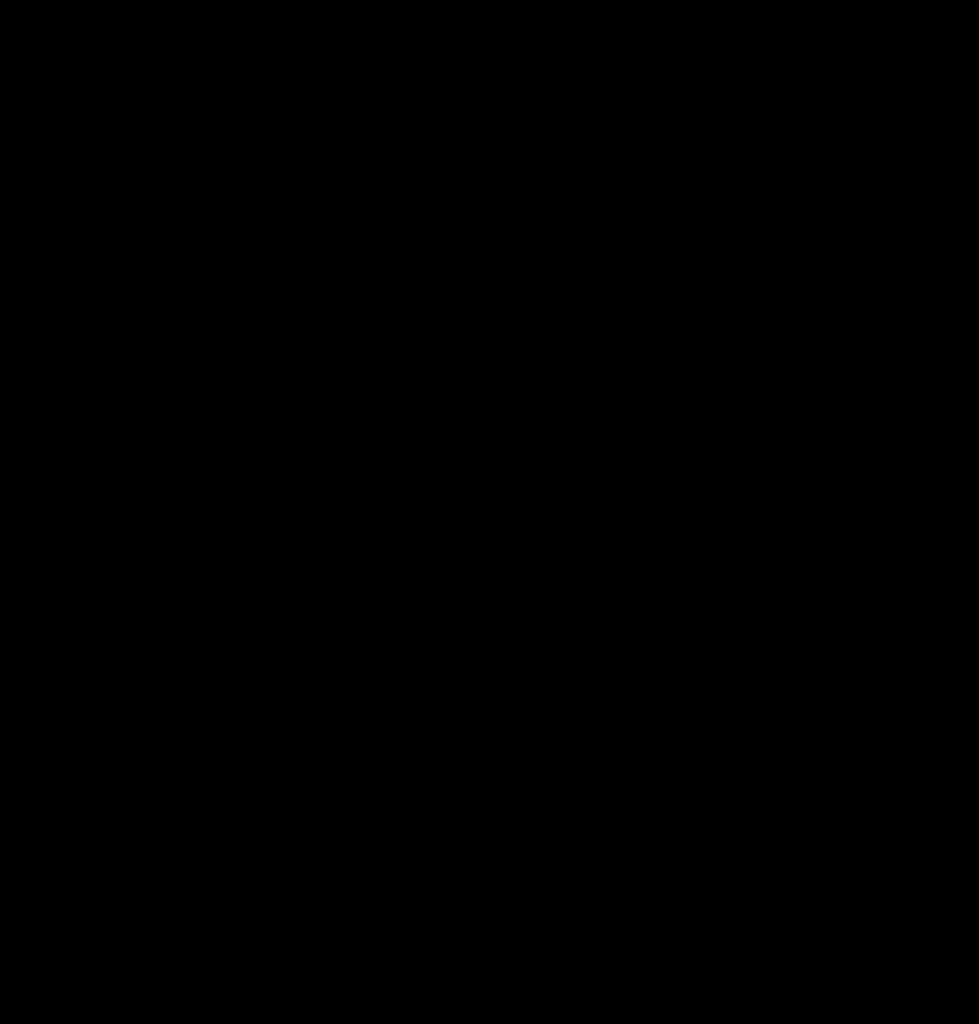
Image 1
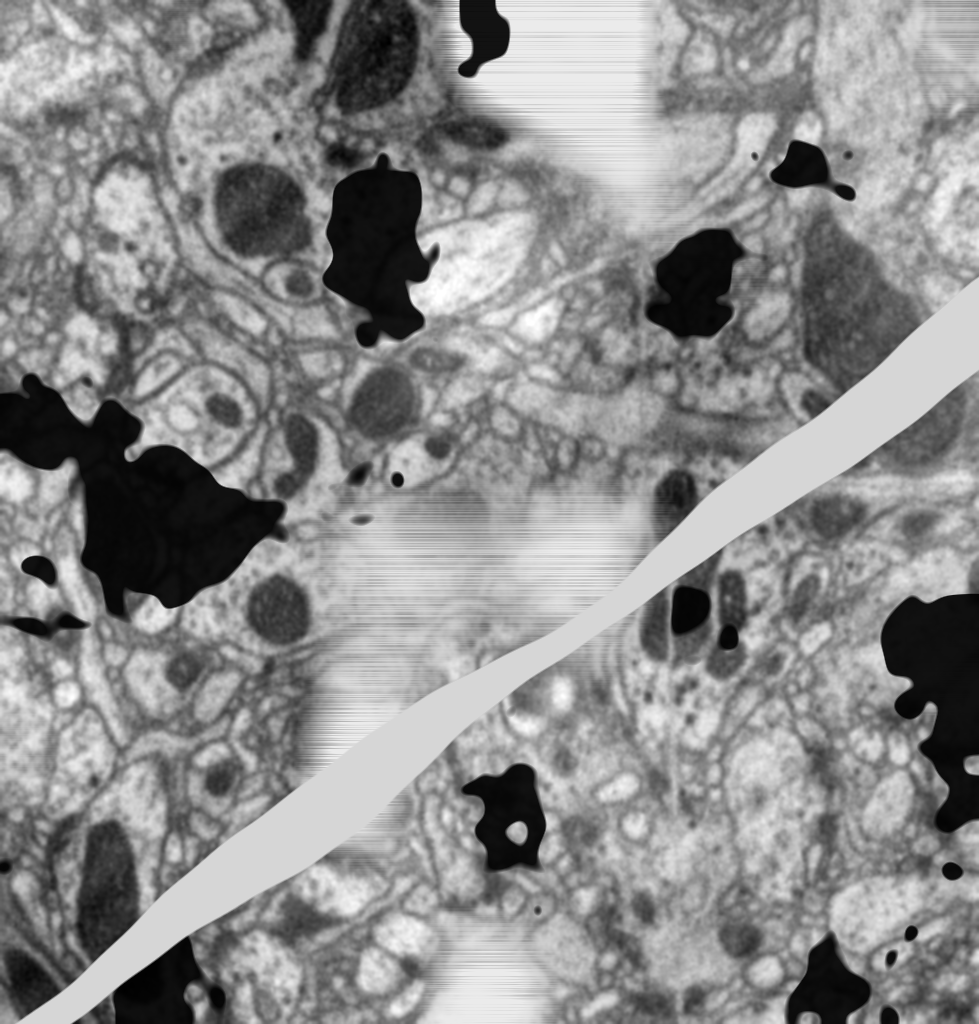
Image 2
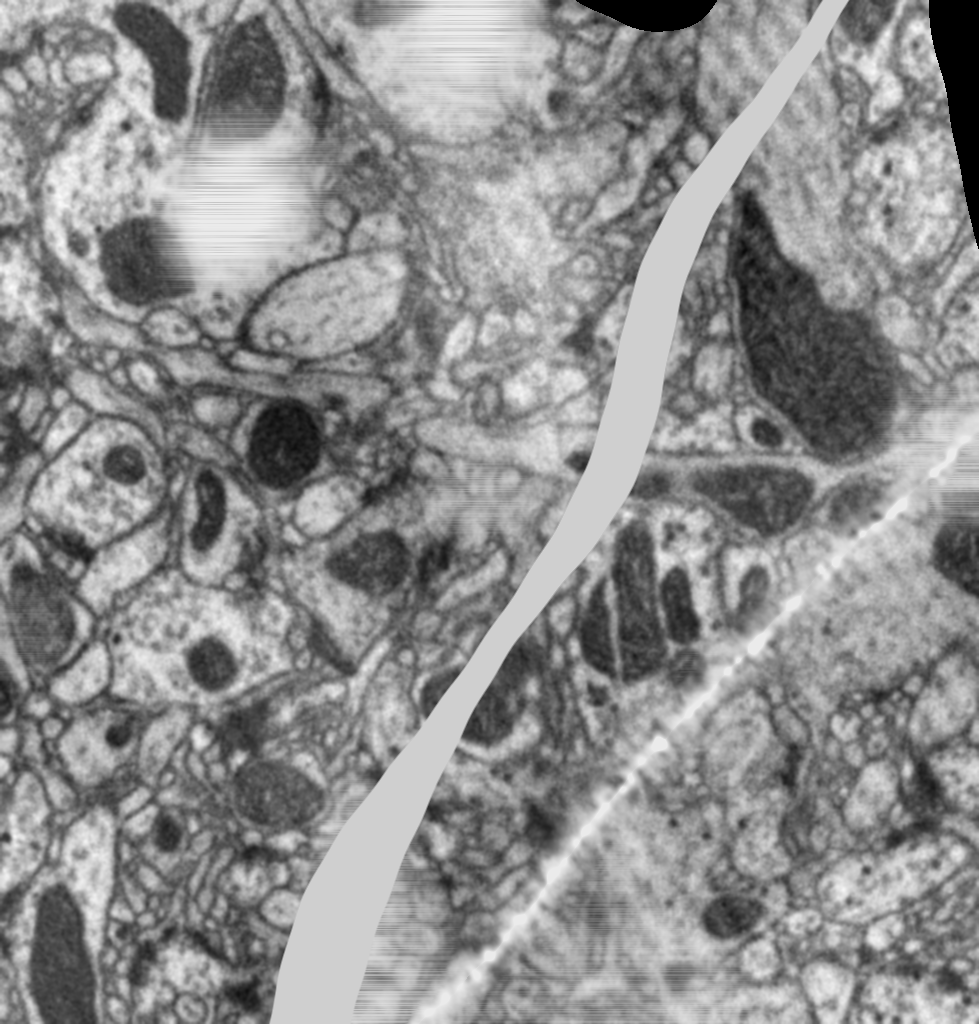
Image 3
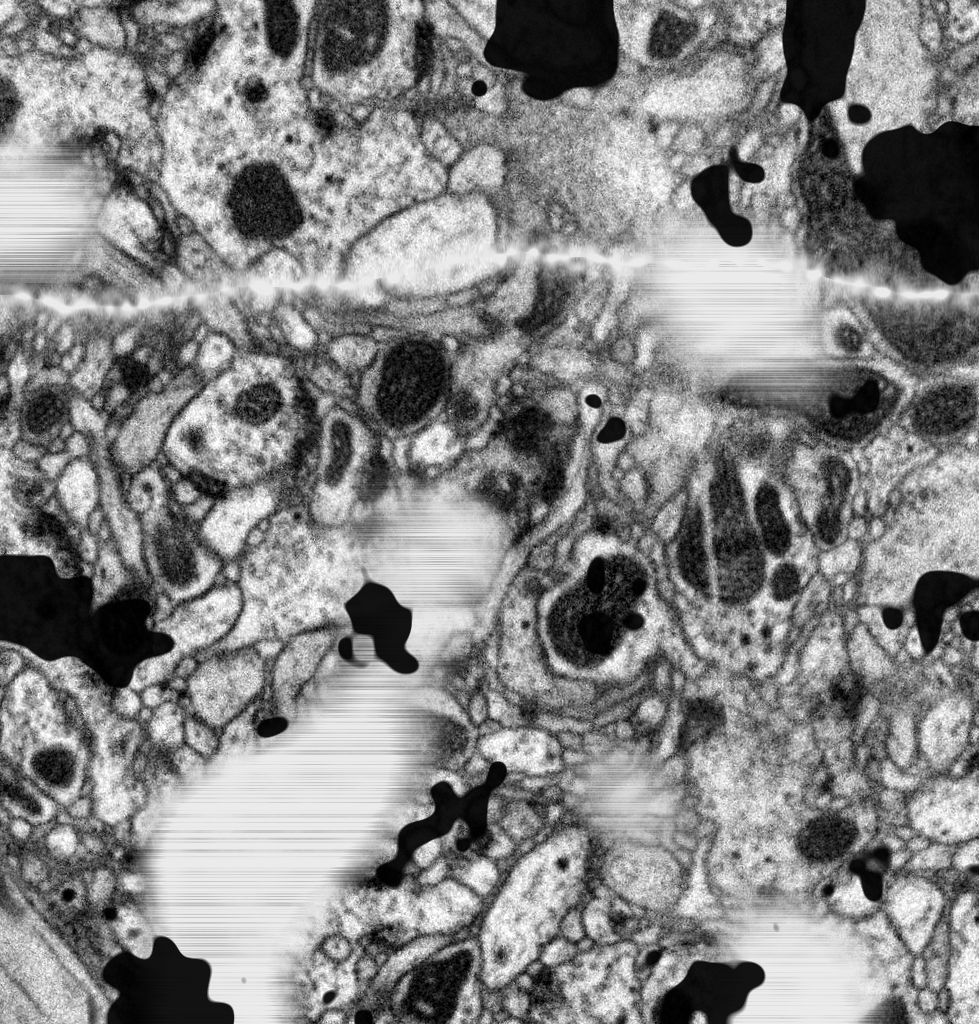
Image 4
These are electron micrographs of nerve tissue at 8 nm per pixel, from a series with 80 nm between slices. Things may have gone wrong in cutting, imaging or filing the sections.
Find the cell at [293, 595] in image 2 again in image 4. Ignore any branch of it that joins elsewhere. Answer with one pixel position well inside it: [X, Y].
[298, 579]

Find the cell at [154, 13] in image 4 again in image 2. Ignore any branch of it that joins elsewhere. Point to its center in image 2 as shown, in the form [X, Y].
[228, 9]

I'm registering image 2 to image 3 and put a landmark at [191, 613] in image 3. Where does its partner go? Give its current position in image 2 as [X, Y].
[266, 560]

